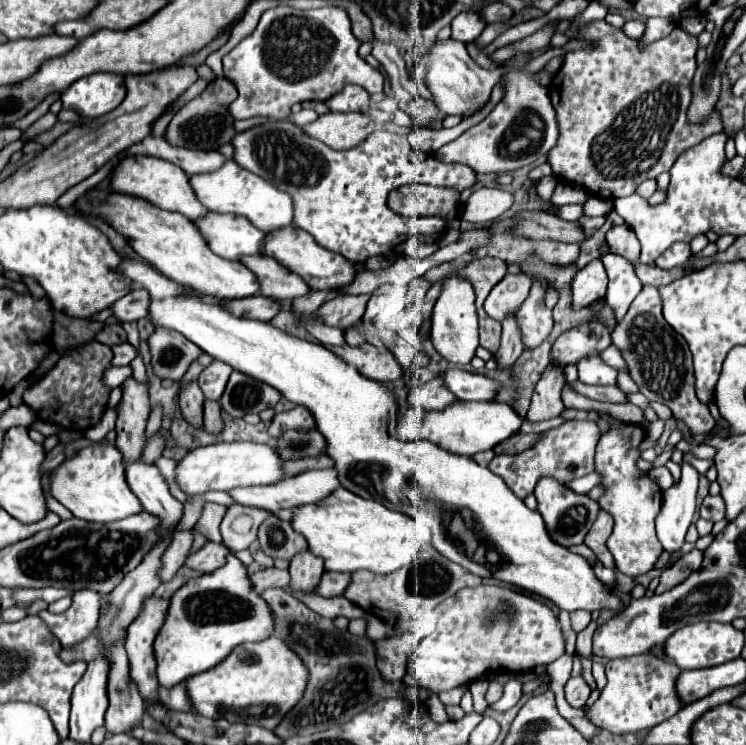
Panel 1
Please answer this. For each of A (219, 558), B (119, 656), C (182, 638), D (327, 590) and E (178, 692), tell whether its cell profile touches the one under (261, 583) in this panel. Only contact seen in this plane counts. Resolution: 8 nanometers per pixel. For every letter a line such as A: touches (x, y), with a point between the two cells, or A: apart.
A: apart
B: apart
C: touches (251, 586)
D: apart
E: apart

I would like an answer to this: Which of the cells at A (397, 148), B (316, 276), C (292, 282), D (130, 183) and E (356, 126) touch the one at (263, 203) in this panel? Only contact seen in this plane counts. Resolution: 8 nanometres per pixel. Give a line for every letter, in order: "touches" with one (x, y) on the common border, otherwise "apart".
A: touches (269, 184)
B: touches (280, 228)
C: apart
D: touches (196, 196)
E: apart

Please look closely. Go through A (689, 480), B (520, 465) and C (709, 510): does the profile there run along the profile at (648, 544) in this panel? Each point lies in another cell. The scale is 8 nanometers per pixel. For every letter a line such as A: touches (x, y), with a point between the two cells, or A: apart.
A: touches (654, 522)
B: touches (595, 451)
C: apart

